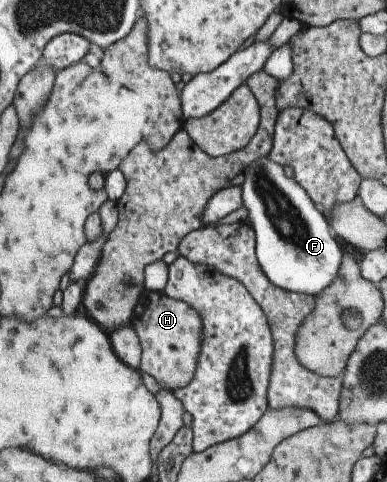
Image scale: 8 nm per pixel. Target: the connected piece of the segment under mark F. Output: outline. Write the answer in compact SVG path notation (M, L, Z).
M269 156L254 159L243 171L242 206L247 209L246 221L252 226L256 235L256 258L263 273L274 286L285 291L309 294L313 297L337 277L342 262L342 251L331 232L329 221L321 209L313 203L309 194L291 177L283 172L280 163L269 159Z

